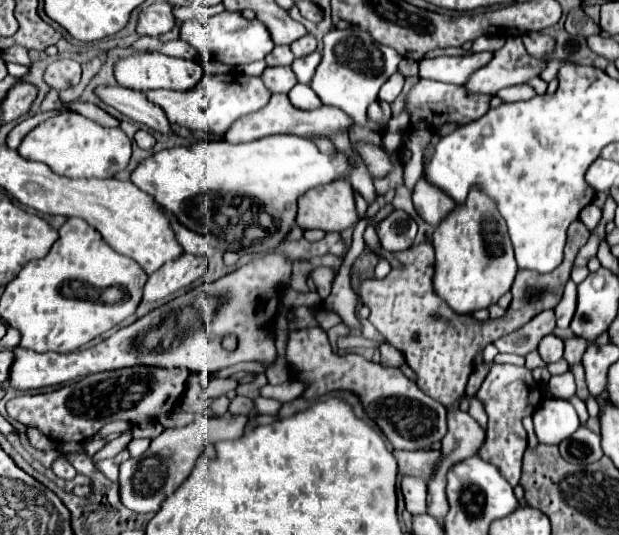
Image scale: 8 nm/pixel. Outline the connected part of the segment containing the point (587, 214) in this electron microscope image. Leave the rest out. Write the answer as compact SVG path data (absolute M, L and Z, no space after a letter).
M586 205L582 211L580 211L580 217L578 217L588 229L590 229L590 233L598 227L598 223L600 223L600 219L602 219L602 211L596 207L596 205Z

